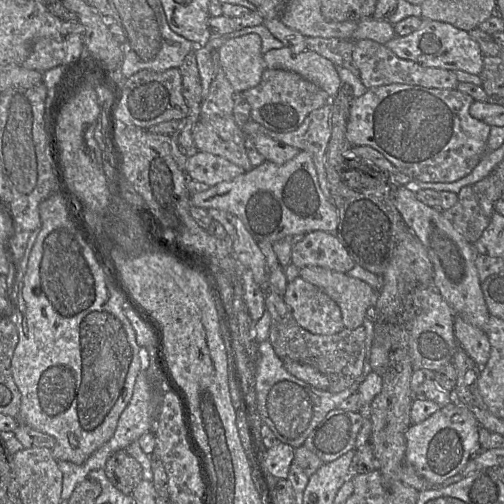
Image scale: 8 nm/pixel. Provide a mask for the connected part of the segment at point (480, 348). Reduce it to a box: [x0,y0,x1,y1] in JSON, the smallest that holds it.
[454,315,490,367]

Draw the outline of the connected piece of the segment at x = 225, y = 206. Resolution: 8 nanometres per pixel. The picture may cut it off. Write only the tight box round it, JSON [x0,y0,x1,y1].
[191,151,339,243]

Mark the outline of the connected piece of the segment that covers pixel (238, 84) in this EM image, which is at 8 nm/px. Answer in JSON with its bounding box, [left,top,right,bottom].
[219,34,266,92]

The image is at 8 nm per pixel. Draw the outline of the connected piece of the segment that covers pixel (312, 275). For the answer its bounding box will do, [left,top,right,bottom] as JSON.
[300,266,378,329]

